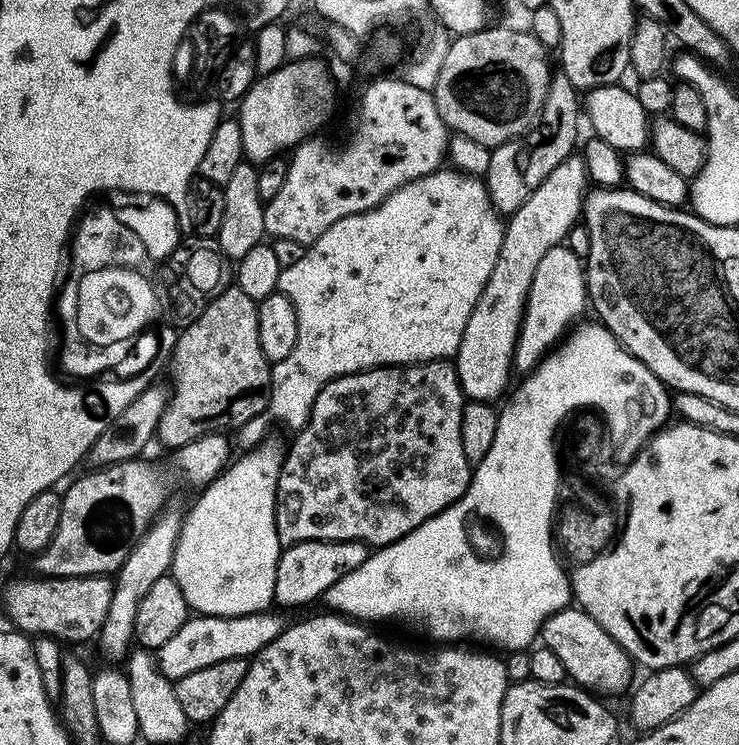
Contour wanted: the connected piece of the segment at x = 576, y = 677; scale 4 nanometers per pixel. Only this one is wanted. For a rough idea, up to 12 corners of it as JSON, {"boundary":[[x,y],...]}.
{"boundary":[[579,606],[544,620],[539,639],[571,683],[633,687],[634,661]]}

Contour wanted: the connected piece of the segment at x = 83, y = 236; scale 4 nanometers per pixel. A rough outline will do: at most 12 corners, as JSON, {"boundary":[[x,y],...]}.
{"boundary":[[104,216],[71,237],[69,276],[54,302],[61,370],[72,378],[111,371],[133,338],[90,345],[76,325],[82,276],[118,265]]}

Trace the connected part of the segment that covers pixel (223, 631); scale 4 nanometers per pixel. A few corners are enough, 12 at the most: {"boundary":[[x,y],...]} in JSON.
{"boundary":[[275,611],[189,615],[155,649],[173,682],[259,654],[286,627]]}

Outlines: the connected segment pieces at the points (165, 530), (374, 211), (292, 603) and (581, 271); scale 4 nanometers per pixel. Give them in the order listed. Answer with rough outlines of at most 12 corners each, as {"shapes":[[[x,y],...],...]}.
{"shapes":[[[161,512],[115,573],[101,650],[123,661],[134,614],[169,575],[181,513]],[[441,168],[285,263],[267,419],[455,357],[504,224]],[[357,540],[287,545],[274,574],[275,603],[319,601],[358,570]],[[543,256],[512,359],[531,372],[589,304],[585,261]]]}

